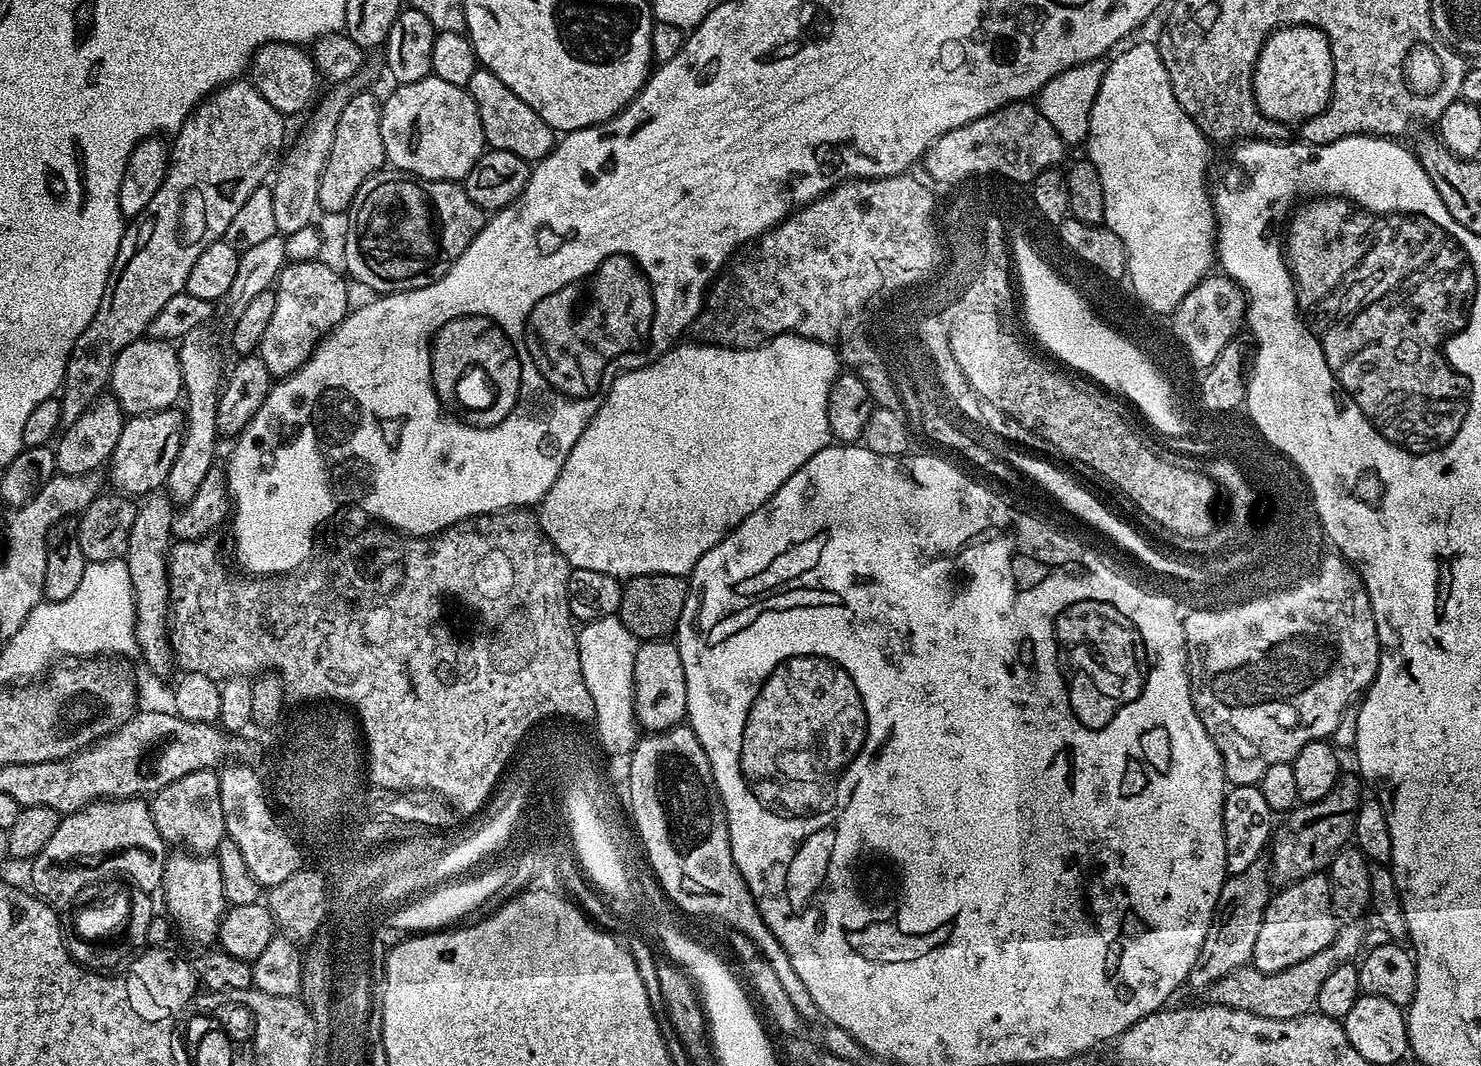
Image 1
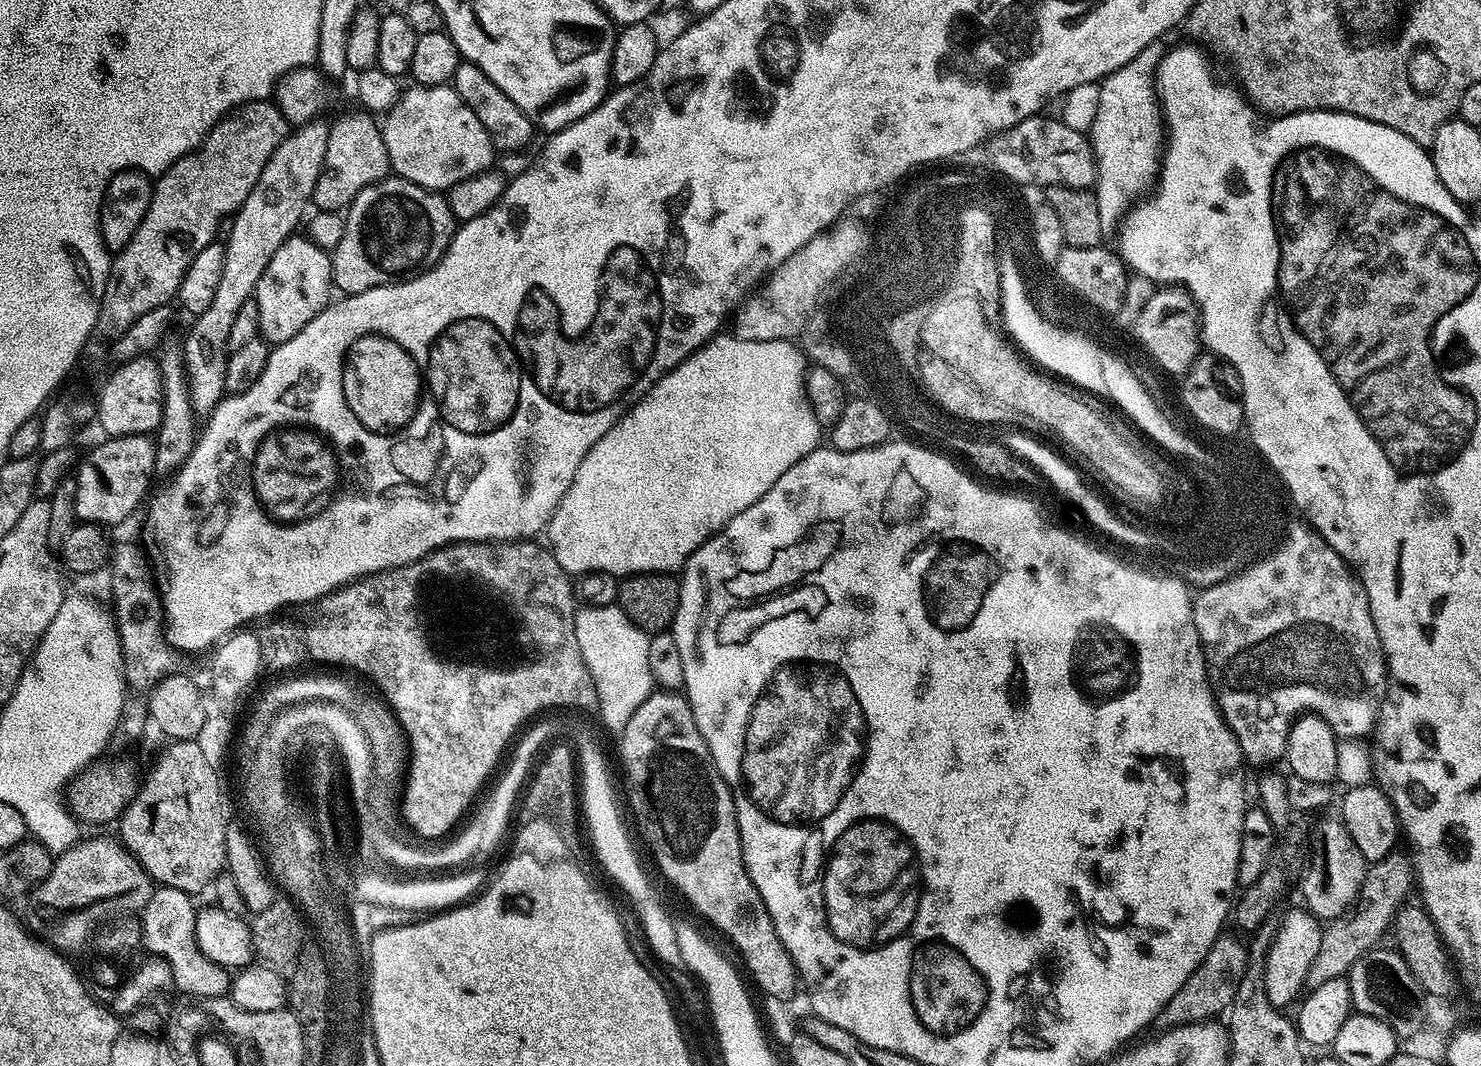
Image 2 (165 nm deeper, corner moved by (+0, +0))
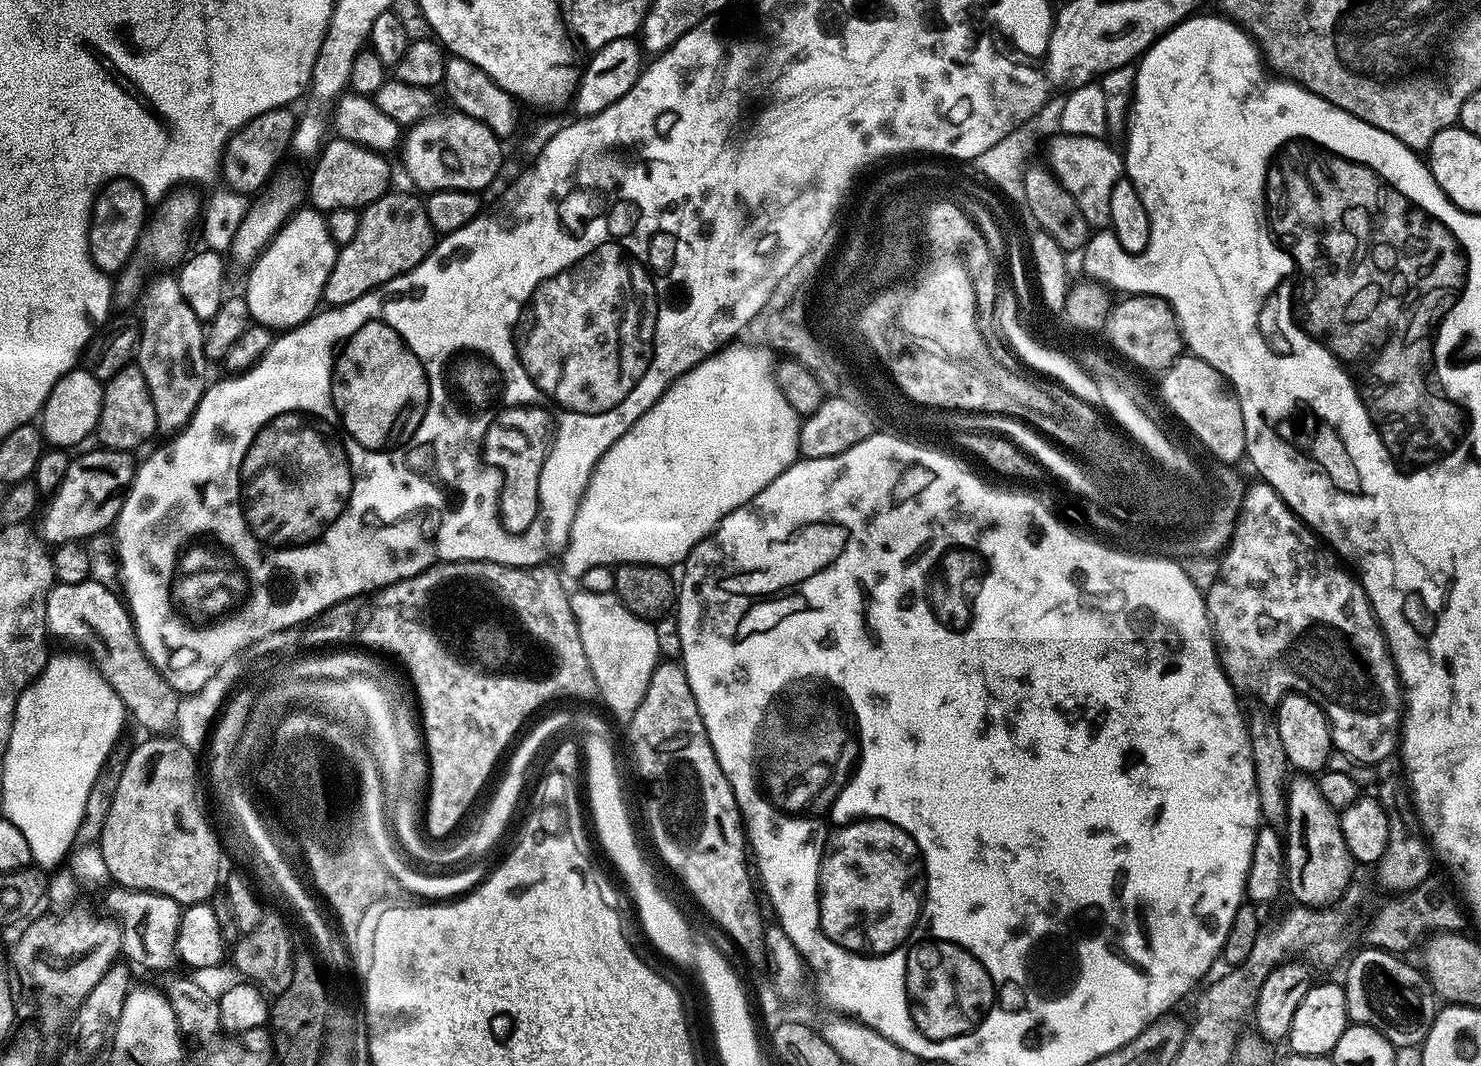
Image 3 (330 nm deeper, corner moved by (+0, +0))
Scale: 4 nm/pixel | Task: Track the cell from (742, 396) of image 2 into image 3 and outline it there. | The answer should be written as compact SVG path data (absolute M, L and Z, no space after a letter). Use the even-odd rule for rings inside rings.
M736 342L731 346L721 348L719 352L706 357L701 364L694 366L686 375L674 381L662 394L662 398L658 398L658 402L654 402L654 406L650 406L650 410L646 410L646 414L642 414L642 418L638 418L638 422L634 422L634 426L630 426L630 430L626 430L626 434L622 434L622 438L618 438L618 442L610 446L610 450L606 450L606 454L598 461L596 469L592 472L588 489L585 490L584 498L576 511L571 538L568 539L568 546L562 553L565 573L568 571L572 578L579 578L586 570L590 570L590 566L602 566L603 564L609 566L622 564L683 565L694 550L694 546L698 546L698 542L712 535L722 522L722 518L726 518L726 514L738 510L743 504L753 500L759 492L766 490L766 486L770 486L770 482L774 482L774 478L778 478L778 474L782 474L796 463L800 456L802 420L786 402L786 398L782 398L782 392L778 390L772 357L774 357L773 353L767 347L749 346L744 342Z

